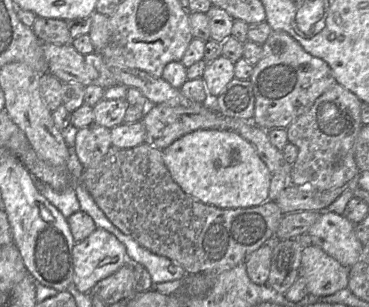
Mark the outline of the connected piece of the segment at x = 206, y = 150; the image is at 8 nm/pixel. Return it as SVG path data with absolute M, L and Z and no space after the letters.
M195 130L162 150L172 179L194 199L221 209L256 207L269 200L272 173L254 146L230 130Z

